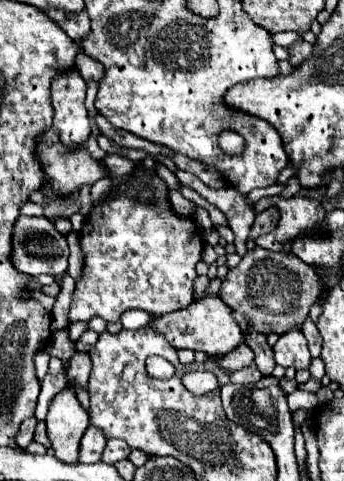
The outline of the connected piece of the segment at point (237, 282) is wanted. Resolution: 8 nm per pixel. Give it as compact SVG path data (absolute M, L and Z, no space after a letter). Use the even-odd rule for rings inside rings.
M261 246L249 250L239 266L231 268L219 296L237 310L253 330L261 334L285 334L289 330L301 330L311 306L327 292L321 280L321 268L313 268L303 260L297 260L291 252L273 252ZM289 310L289 312L279 312Z

